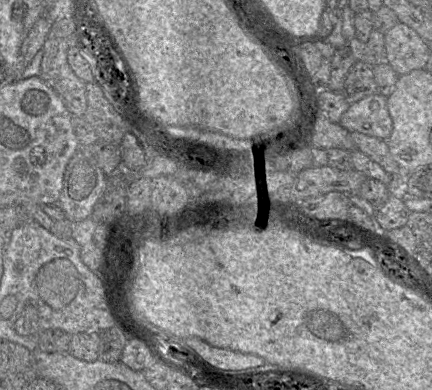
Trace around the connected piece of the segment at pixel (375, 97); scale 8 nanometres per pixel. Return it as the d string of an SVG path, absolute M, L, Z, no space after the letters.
M376 93L350 104L339 124L349 132L387 140L392 132L392 119L386 100L387 97Z

